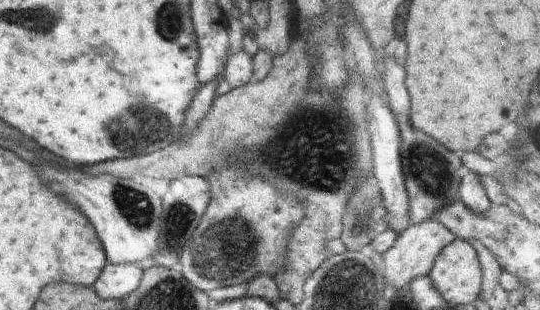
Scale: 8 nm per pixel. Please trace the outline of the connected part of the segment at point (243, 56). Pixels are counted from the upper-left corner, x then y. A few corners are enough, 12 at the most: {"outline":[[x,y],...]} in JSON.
{"outline":[[244,48],[225,61],[225,79],[217,81],[220,96],[252,79],[252,56]]}

